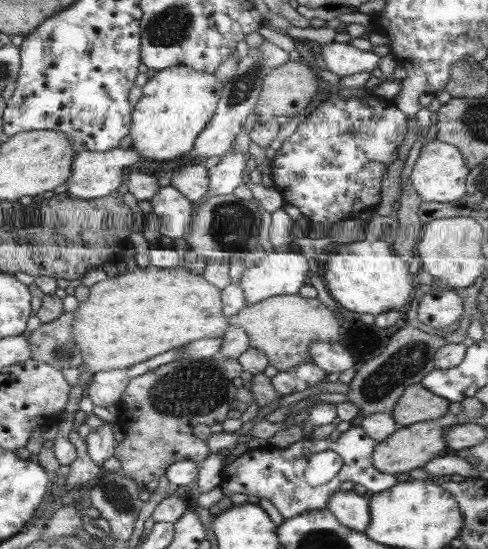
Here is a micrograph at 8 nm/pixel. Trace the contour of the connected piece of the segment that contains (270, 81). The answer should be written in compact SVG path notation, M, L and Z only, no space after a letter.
M299 58L296 62L288 61L282 66L271 70L265 79L261 92L258 96L257 102L254 104L252 109L253 116L257 118L257 122L265 122L265 118L276 118L276 117L298 117L301 118L301 110L307 109L311 98L315 96L315 90L317 90L317 78L315 74L311 72L311 68L307 64L301 62L303 58Z

